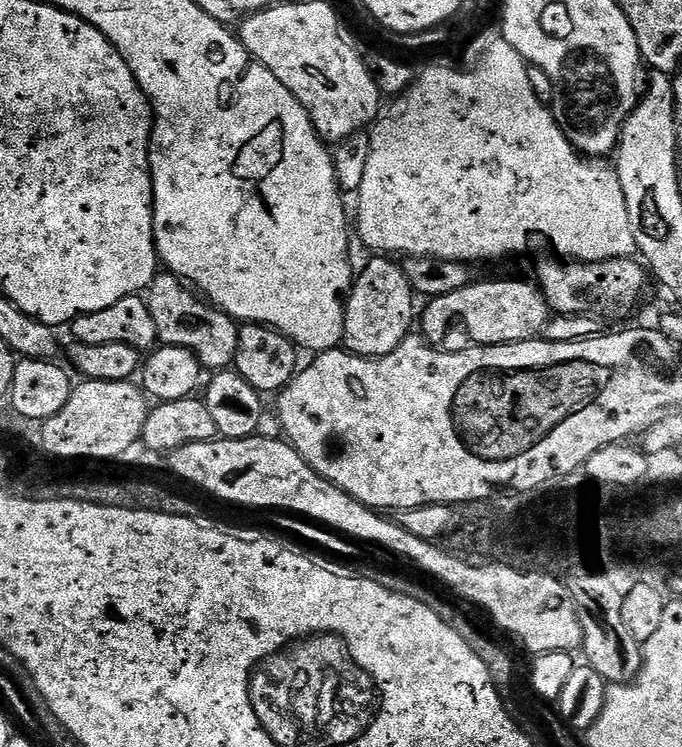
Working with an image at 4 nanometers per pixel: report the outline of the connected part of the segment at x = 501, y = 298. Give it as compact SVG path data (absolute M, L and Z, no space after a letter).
M488 280L485 284L475 284L469 282L462 288L455 288L450 294L433 296L423 305L422 315L418 324L422 329L422 335L427 343L433 346L443 345L444 335L448 332L448 327L455 320L461 320L464 328L468 331L468 336L473 345L483 346L486 344L517 344L523 340L537 339L543 333L550 319L550 305L544 293L540 291L535 283L527 284L524 280Z

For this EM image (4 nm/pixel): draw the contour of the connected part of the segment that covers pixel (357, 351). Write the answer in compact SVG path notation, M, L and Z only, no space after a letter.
M384 254L373 255L371 259L372 261L365 266L364 273L361 276L359 273L355 277L352 292L346 297L346 322L344 323L343 347L347 351L353 352L356 356L379 358L379 356L385 356L394 350L398 350L400 343L413 331L414 317L418 312L418 304L416 308L417 297L414 295L412 282L408 279L408 274L403 263L395 264L392 261L395 259L389 258Z

